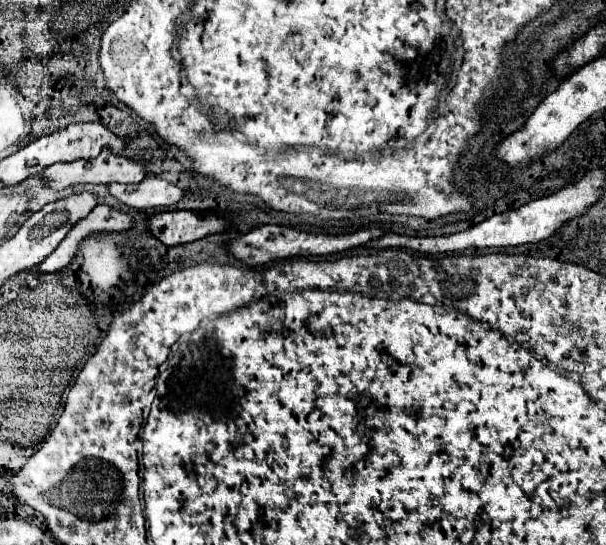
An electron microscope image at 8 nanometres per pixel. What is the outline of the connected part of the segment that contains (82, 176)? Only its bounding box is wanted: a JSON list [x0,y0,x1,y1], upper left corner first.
[44,149,146,191]

